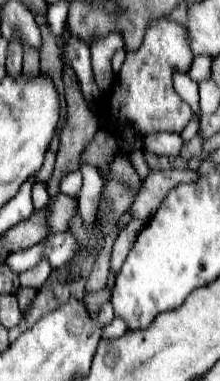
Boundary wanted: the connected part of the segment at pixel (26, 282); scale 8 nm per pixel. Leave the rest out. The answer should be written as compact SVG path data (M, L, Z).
M42 259L36 267L24 271L24 273L20 275L20 285L22 285L22 287L40 289L40 287L46 283L46 279L48 279L50 273L52 273L52 267L50 267L48 259Z

